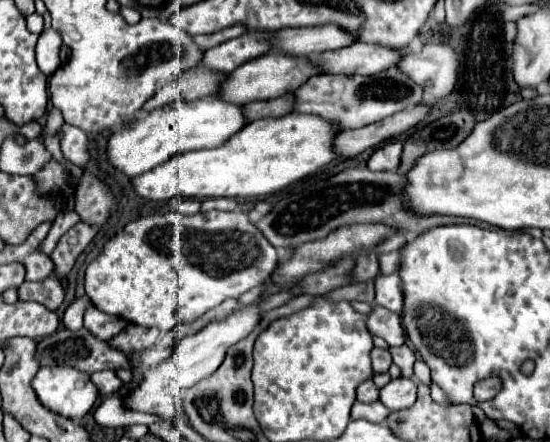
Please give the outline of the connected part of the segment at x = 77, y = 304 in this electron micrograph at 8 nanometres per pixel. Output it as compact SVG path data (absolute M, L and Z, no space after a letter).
M83 295L83 297L75 297L69 305L67 305L67 309L65 309L65 315L63 315L63 323L65 323L65 327L67 329L79 329L79 327L83 327L83 313L91 307L93 303L89 301L89 297L87 295Z

